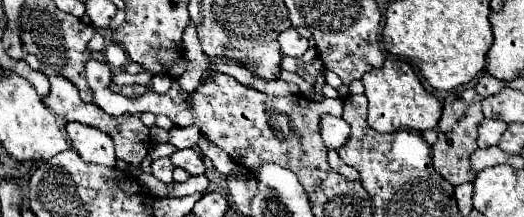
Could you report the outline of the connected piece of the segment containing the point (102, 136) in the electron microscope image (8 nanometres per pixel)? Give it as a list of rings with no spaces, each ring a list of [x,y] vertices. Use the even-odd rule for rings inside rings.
[[[67,122],[65,124],[67,136],[71,140],[71,146],[79,152],[79,156],[89,162],[89,164],[101,164],[113,168],[117,158],[115,158],[115,148],[113,140],[109,134],[103,130],[97,130],[93,126],[85,126],[79,122]]]

